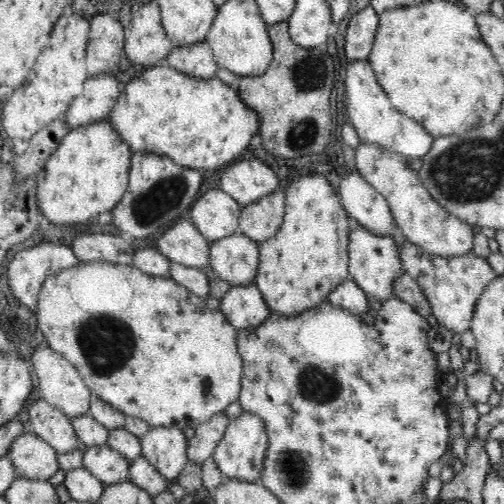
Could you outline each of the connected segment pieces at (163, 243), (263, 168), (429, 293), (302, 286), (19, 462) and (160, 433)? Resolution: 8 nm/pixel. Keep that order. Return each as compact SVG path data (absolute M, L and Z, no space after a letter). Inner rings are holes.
M185 216L158 238L157 249L171 263L202 269L209 266L210 243Z
M237 160L229 164L230 168L221 178L221 188L240 205L250 205L267 197L279 188L280 176L277 170L270 168L260 160Z
M405 239L401 241L399 255L404 272L408 273L421 286L432 310L432 315L436 317L438 324L445 326L453 334L461 335L469 330L477 298L484 287L498 276L488 264L487 259L478 257L472 251L463 254L462 257L436 256L428 254L419 246Z
M319 174L300 176L298 180L290 182L284 192L283 223L272 238L258 244L259 261L253 282L260 289L270 314L275 313L277 316L291 318L328 301L329 294L350 277L347 249L350 231L348 231L347 212L340 205L339 196L325 176Z
M20 433L9 445L7 457L20 478L49 481L58 467L58 454L38 435Z
M150 427L140 439L141 457L145 459L162 477L176 479L189 462L187 454L187 438L184 432L172 427Z

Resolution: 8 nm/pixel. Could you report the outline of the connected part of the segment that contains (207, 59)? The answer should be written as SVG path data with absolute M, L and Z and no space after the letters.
M206 40L194 45L174 47L165 63L189 77L207 80L217 74L217 62Z

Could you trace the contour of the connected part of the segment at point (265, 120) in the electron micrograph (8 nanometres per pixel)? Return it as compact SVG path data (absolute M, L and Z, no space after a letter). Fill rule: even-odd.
M286 20L267 25L273 57L264 74L240 79L241 101L258 116L258 134L266 144L266 155L285 161L322 154L330 142L332 110L330 92L334 86L334 60L325 47L305 49L289 36Z

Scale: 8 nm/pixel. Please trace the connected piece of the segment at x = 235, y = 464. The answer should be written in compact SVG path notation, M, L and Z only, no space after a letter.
M242 413L230 422L224 431L224 436L218 441L213 450L212 459L218 471L226 478L236 478L238 481L256 483L264 466L267 437L265 426L260 417L254 414Z

